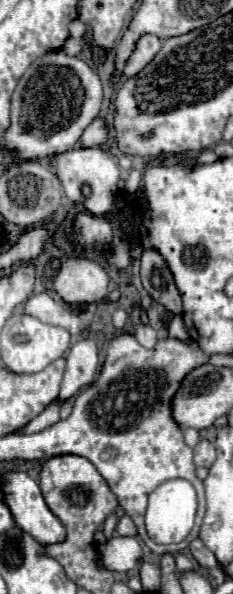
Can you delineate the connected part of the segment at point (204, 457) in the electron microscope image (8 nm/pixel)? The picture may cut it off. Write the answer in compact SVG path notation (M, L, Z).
M202 439L196 447L194 447L194 465L196 467L210 467L212 461L216 459L216 449L210 441Z

